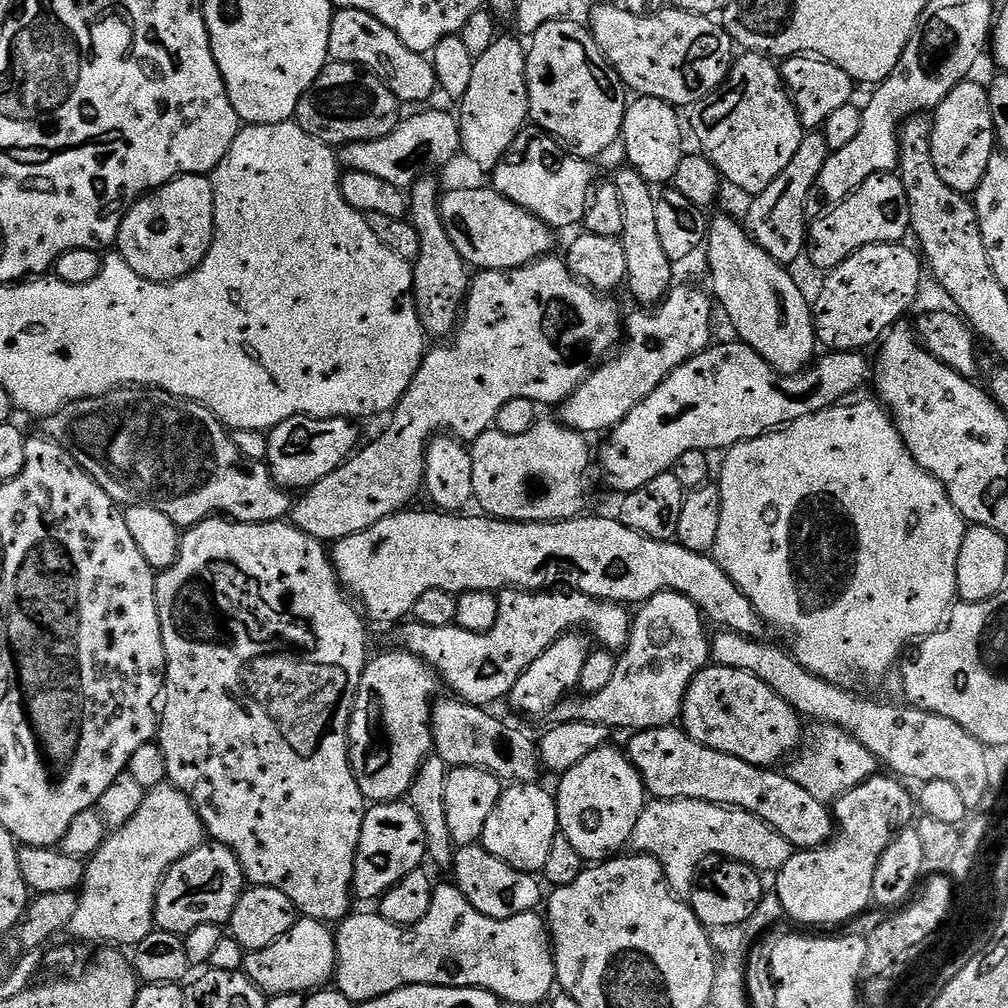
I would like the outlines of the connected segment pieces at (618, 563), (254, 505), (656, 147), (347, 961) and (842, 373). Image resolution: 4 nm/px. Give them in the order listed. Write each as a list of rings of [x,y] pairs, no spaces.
[[[439,510],[412,511],[396,512],[392,516],[382,518],[382,522],[350,534],[350,538],[342,538],[331,545],[330,555],[332,565],[336,567],[336,577],[359,601],[367,619],[373,625],[399,625],[405,618],[411,617],[414,602],[418,602],[418,598],[422,598],[422,594],[427,594],[430,590],[446,590],[457,594],[499,593],[507,587],[552,590],[563,586],[601,602],[619,602],[625,606],[643,605],[645,600],[659,592],[681,592],[699,606],[701,613],[713,625],[720,624],[716,626],[721,629],[749,636],[752,640],[764,640],[767,632],[770,632],[769,625],[756,612],[750,598],[742,594],[739,586],[729,578],[726,570],[722,570],[722,566],[718,566],[718,562],[713,560],[711,555],[686,550],[686,546],[679,542],[655,540],[644,536],[641,532],[627,528],[619,519],[581,514],[574,520],[526,524],[523,520],[497,520],[487,514],[468,516],[469,514],[445,514]]]
[[[125,386],[113,388],[105,396],[92,396],[88,400],[75,400],[72,404],[67,404],[60,411],[60,415],[51,417],[47,424],[47,435],[51,439],[57,440],[72,455],[74,462],[78,462],[78,466],[82,466],[82,470],[86,470],[86,474],[90,474],[94,478],[94,482],[98,482],[98,486],[102,486],[102,490],[106,490],[106,494],[110,494],[110,498],[115,504],[121,506],[141,504],[142,506],[157,508],[162,510],[162,514],[166,514],[181,529],[187,530],[192,525],[217,514],[230,520],[236,520],[239,524],[269,524],[275,520],[283,521],[291,513],[294,503],[293,497],[288,497],[291,495],[276,483],[276,479],[273,478],[272,473],[268,470],[267,463],[252,463],[245,460],[244,455],[238,450],[238,446],[234,443],[224,425],[204,404],[187,400],[181,396],[175,396],[169,392],[164,392],[160,388]]]
[[[649,96],[633,99],[626,110],[622,145],[624,144],[624,152],[628,155],[627,163],[653,186],[671,185],[686,154],[684,128],[680,125],[680,116],[676,112],[679,111],[673,105]]]
[[[452,882],[436,884],[430,914],[426,914],[422,922],[413,924],[411,928],[391,924],[379,914],[371,916],[364,912],[361,916],[345,916],[339,921],[334,935],[338,945],[338,971],[334,977],[334,987],[346,994],[346,998],[350,998],[356,1006],[390,994],[405,984],[481,988],[493,992],[502,1002],[508,1003],[509,1000],[512,1004],[540,1004],[544,999],[547,1001],[553,995],[552,988],[557,987],[556,953],[545,917],[539,911],[534,911],[505,920],[486,918],[486,914],[474,910],[466,894],[462,894],[462,890]]]
[[[713,343],[705,352],[699,352],[682,366],[678,366],[670,375],[626,418],[618,427],[613,428],[607,437],[608,445],[599,449],[598,458],[602,460],[604,478],[609,486],[619,494],[627,494],[646,486],[646,482],[654,482],[662,474],[675,469],[678,458],[682,454],[690,454],[690,450],[698,450],[715,454],[716,451],[733,448],[744,440],[753,440],[793,424],[798,418],[806,418],[815,412],[839,405],[847,401],[851,392],[856,392],[864,383],[869,383],[874,368],[863,351],[834,352],[828,356],[821,355],[811,366],[799,372],[797,376],[783,376],[766,358],[762,358],[748,344]]]

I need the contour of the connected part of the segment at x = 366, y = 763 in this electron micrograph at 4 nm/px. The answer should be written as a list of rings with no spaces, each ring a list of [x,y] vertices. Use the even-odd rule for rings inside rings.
[[[395,651],[369,659],[348,727],[352,773],[365,801],[377,804],[407,797],[421,766],[434,752],[432,710],[438,677],[431,666],[413,652]]]

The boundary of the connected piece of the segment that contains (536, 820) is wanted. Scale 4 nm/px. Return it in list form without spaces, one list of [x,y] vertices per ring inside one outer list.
[[[513,783],[505,787],[498,798],[498,806],[490,814],[484,831],[483,846],[494,858],[502,858],[514,870],[543,873],[546,858],[550,858],[550,850],[561,835],[556,809],[556,797],[551,791],[540,788],[539,783]]]

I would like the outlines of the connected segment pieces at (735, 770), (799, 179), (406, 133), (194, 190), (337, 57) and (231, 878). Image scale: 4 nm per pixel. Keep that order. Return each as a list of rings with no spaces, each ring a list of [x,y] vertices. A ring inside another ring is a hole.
[[[669,726],[667,728],[642,728],[635,733],[636,736],[629,744],[626,744],[626,751],[632,759],[632,764],[635,765],[640,777],[644,782],[644,786],[649,797],[658,800],[705,800],[711,804],[723,804],[725,808],[741,808],[744,812],[750,812],[759,817],[764,823],[769,824],[775,832],[782,834],[792,845],[793,849],[803,850],[805,848],[817,848],[823,844],[828,843],[834,836],[834,812],[825,801],[814,798],[814,794],[810,794],[810,790],[806,790],[798,782],[794,782],[791,775],[784,776],[780,770],[773,770],[772,768],[760,768],[756,764],[750,762],[742,762],[742,758],[734,758],[734,754],[722,754],[722,750],[710,750],[710,746],[702,746],[698,742],[694,742],[694,738],[690,738],[683,727]]]
[[[809,131],[802,146],[798,146],[798,154],[794,154],[790,166],[786,166],[786,170],[782,170],[782,174],[778,174],[778,178],[774,178],[770,186],[766,186],[761,196],[749,203],[752,205],[748,208],[746,227],[751,238],[779,264],[792,266],[799,256],[805,255],[810,227],[808,202],[818,182],[818,174],[822,174],[822,166],[826,166],[829,151],[823,131]]]
[[[420,112],[417,116],[405,115],[400,125],[382,138],[343,145],[338,159],[347,171],[375,174],[408,190],[421,176],[436,170],[432,168],[450,163],[460,151],[460,125],[453,113],[451,116],[448,112]]]
[[[207,175],[179,176],[176,180],[163,184],[148,195],[140,197],[127,214],[120,227],[115,247],[118,254],[142,278],[159,284],[172,284],[178,278],[189,276],[206,258],[212,245],[214,234],[214,190]]]
[[[353,8],[339,9],[330,26],[329,57],[342,64],[354,64],[374,73],[405,105],[416,104],[437,95],[436,75],[431,59],[425,53],[410,50],[394,30],[382,26],[369,12]]]
[[[205,842],[190,854],[186,854],[164,875],[164,881],[156,895],[156,928],[161,932],[169,932],[175,936],[187,936],[190,930],[198,930],[198,926],[211,924],[227,925],[234,914],[234,906],[238,906],[240,895],[246,890],[244,870],[236,853],[215,842]]]

